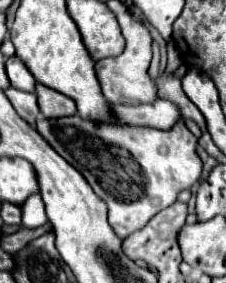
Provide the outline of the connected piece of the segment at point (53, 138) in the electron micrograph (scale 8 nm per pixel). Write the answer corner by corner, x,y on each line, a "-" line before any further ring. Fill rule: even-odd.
77,113
63,118
39,118
37,132
89,180
93,192
107,204
109,224
119,238
141,230
157,212
173,204
181,190
191,188
199,180
201,160
195,152
197,138
185,128
183,120
169,131
131,126
124,133
124,125
85,120
-
127,154
133,162
127,162

